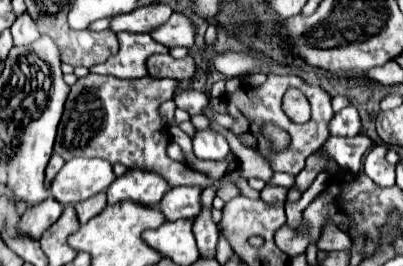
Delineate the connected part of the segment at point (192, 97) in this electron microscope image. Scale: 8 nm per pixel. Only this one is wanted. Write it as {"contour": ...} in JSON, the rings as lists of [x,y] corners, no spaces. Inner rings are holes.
{"contour":[[[183,90],[183,92],[175,92],[175,104],[177,108],[189,112],[189,116],[195,114],[203,114],[205,106],[209,104],[209,96],[205,92],[197,92],[197,90]]]}

